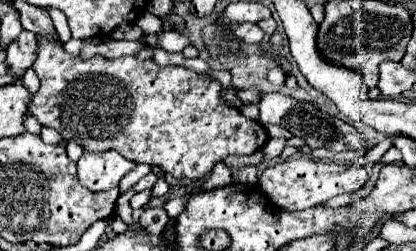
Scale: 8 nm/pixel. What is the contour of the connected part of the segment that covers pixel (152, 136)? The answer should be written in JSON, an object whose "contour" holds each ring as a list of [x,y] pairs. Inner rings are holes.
{"contour":[[[39,35],[39,51],[37,51],[37,59],[33,63],[33,69],[37,73],[37,77],[41,79],[41,89],[33,95],[31,103],[29,104],[29,111],[31,115],[45,127],[51,127],[51,129],[57,129],[67,141],[77,141],[81,143],[81,147],[85,151],[91,151],[91,153],[101,153],[101,151],[109,151],[109,149],[115,149],[119,151],[123,157],[135,161],[135,163],[149,163],[149,165],[155,165],[159,167],[163,173],[169,173],[177,179],[203,179],[207,173],[211,173],[211,167],[217,163],[217,161],[223,161],[227,155],[251,155],[255,151],[259,151],[265,143],[267,143],[267,131],[261,123],[255,123],[251,119],[247,119],[243,113],[239,113],[237,109],[233,107],[227,107],[221,97],[219,97],[219,91],[221,91],[221,83],[217,79],[203,79],[199,77],[199,73],[191,71],[191,69],[185,69],[185,67],[159,67],[155,65],[153,59],[149,61],[139,61],[135,57],[119,57],[119,59],[105,59],[105,57],[93,57],[93,59],[81,59],[79,55],[69,55],[63,51],[61,47],[61,41],[47,41],[47,37]]]}

